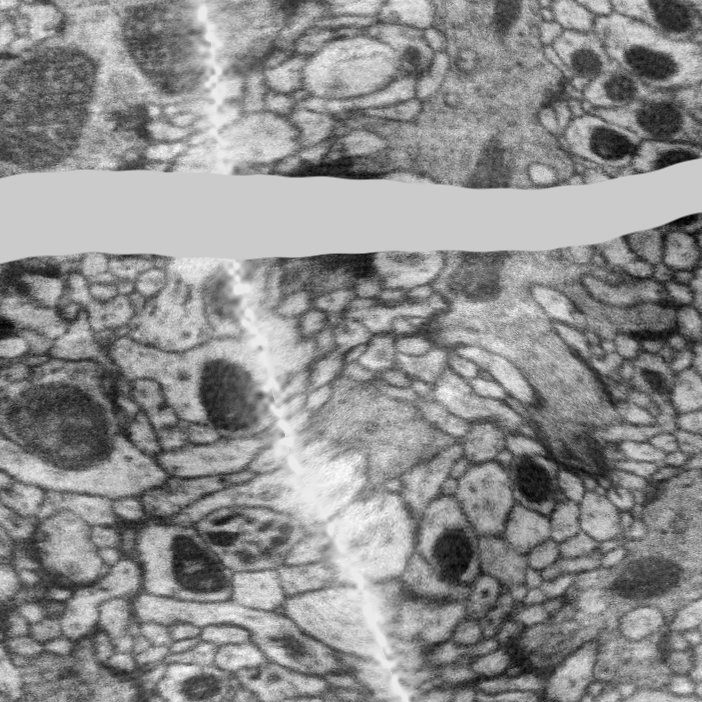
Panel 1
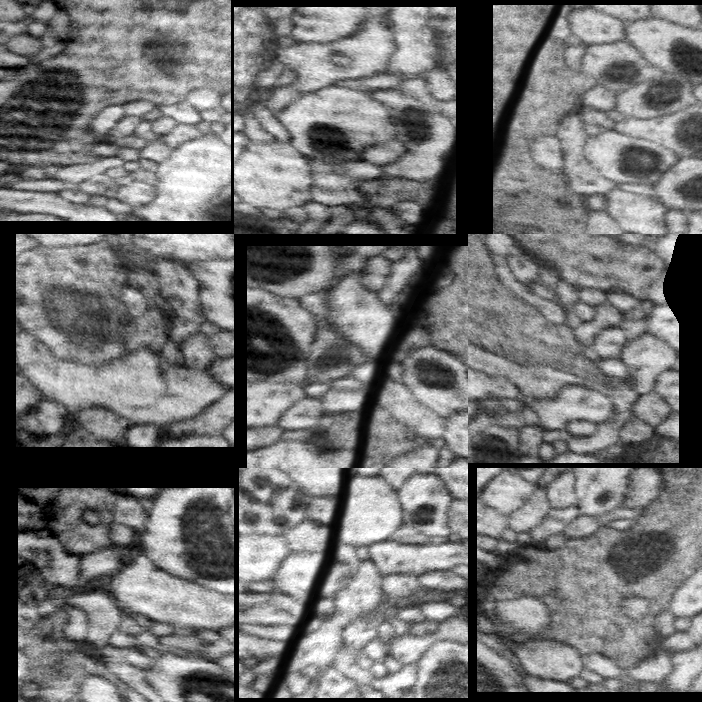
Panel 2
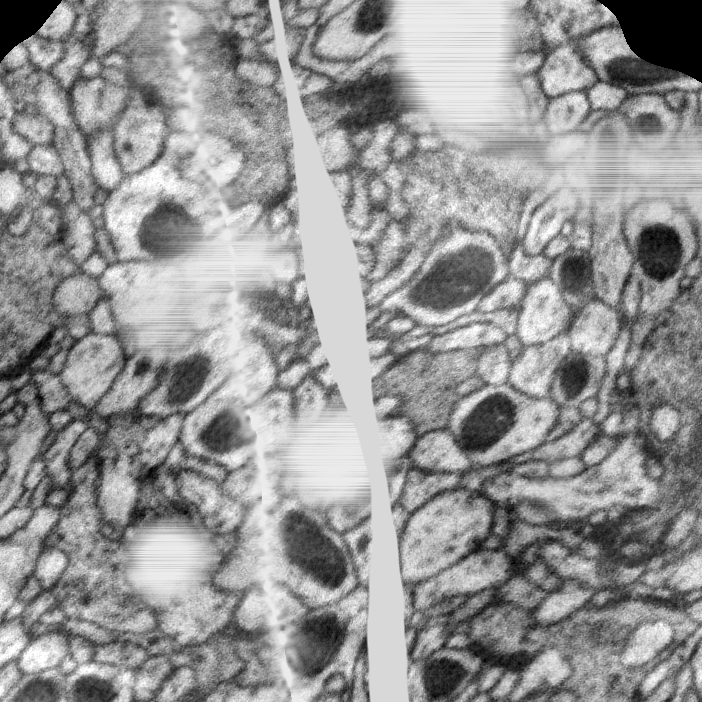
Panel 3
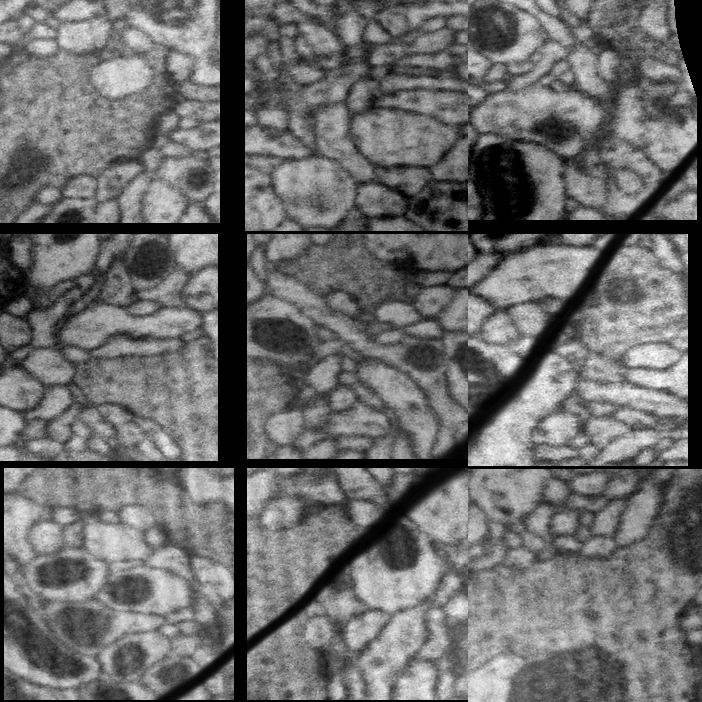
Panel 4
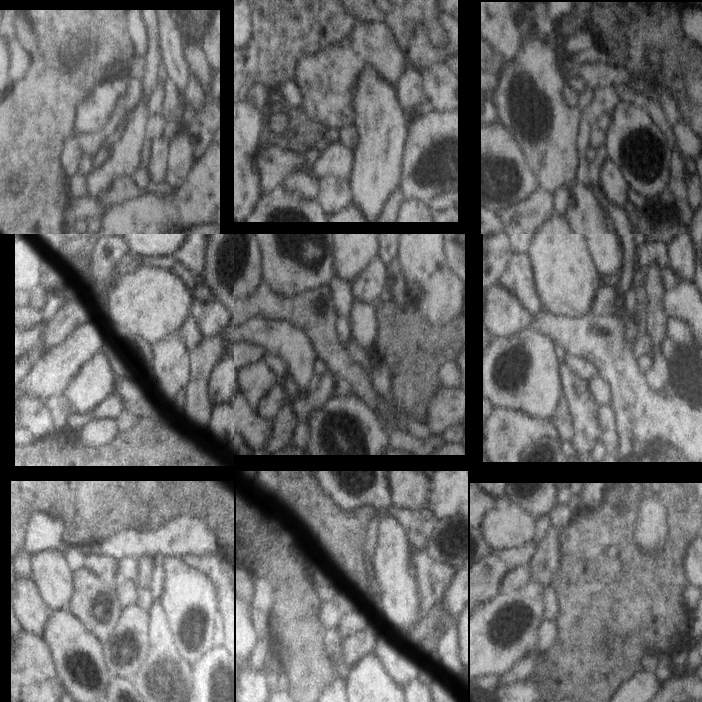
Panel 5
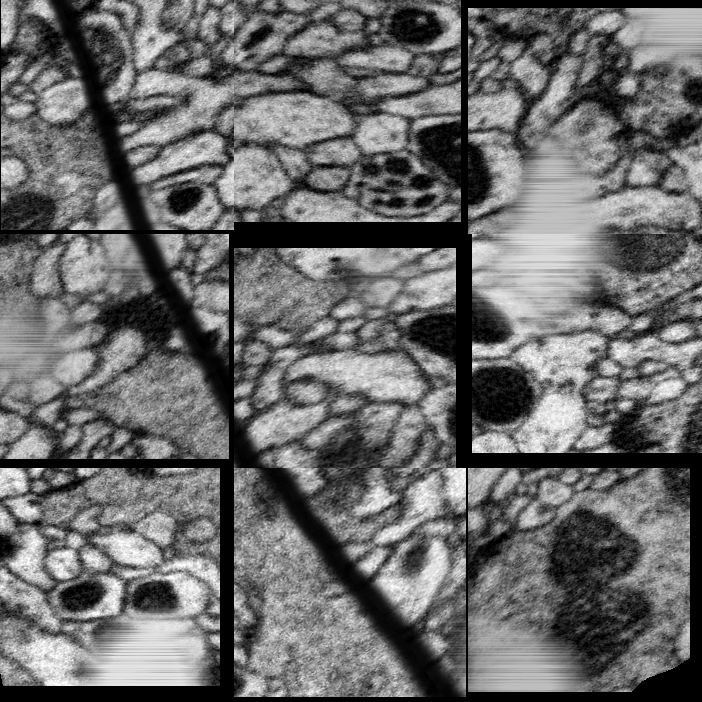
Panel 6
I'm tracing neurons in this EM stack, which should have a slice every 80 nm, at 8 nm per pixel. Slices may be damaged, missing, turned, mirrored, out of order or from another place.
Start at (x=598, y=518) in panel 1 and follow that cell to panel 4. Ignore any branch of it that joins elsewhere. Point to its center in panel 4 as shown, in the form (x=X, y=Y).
(x=65, y=245)

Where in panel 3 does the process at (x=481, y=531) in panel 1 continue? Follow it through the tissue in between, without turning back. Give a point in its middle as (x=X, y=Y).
(x=544, y=314)

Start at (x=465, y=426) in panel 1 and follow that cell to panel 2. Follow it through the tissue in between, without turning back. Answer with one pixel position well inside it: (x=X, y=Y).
(x=389, y=393)

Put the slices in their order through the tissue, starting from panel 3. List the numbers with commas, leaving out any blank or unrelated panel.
3, 5, 4, 2, 6, 1

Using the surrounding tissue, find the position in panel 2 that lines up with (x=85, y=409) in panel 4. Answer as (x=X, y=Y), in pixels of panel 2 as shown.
(x=573, y=321)

